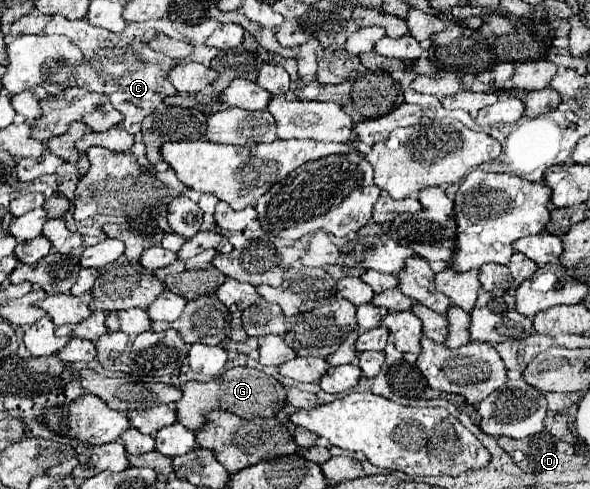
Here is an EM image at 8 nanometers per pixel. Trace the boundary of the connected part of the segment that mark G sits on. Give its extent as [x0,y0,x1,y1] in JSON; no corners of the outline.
[176,367,286,431]

